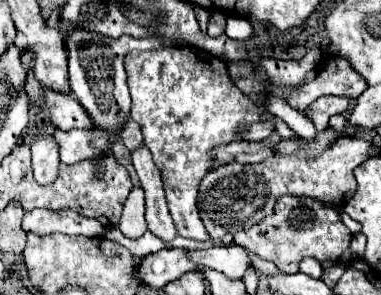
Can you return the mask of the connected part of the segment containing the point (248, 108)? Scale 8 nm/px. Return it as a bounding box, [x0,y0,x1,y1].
[125,46,263,240]

